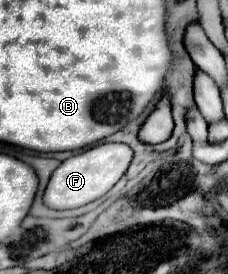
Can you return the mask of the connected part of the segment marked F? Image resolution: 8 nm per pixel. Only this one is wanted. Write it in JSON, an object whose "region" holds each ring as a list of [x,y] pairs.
{"region":[[[110,142],[98,144],[86,152],[70,156],[50,176],[42,202],[44,206],[54,210],[68,210],[90,204],[100,196],[104,196],[120,180],[120,176],[128,170],[130,162],[132,162],[132,148],[126,144],[110,144]]]}

